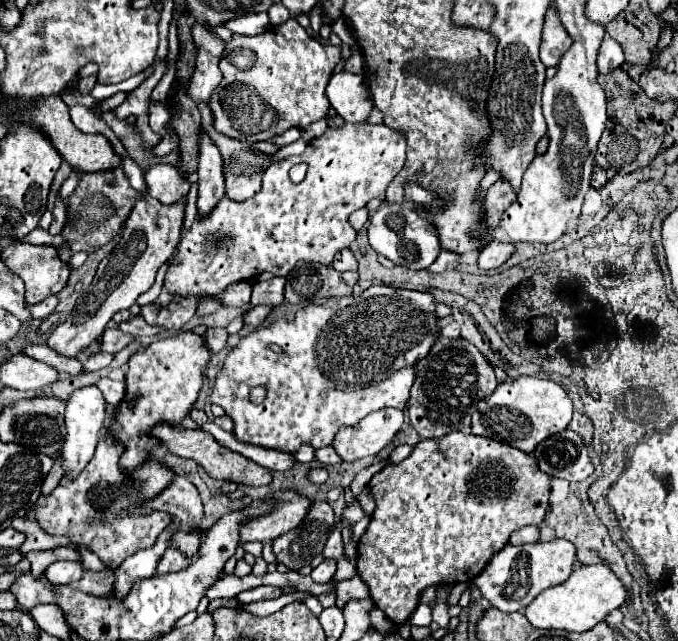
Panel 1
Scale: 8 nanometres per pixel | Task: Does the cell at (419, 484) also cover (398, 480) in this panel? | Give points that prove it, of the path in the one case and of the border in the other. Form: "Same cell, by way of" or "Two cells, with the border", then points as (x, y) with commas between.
Same cell, by way of (403, 487)

